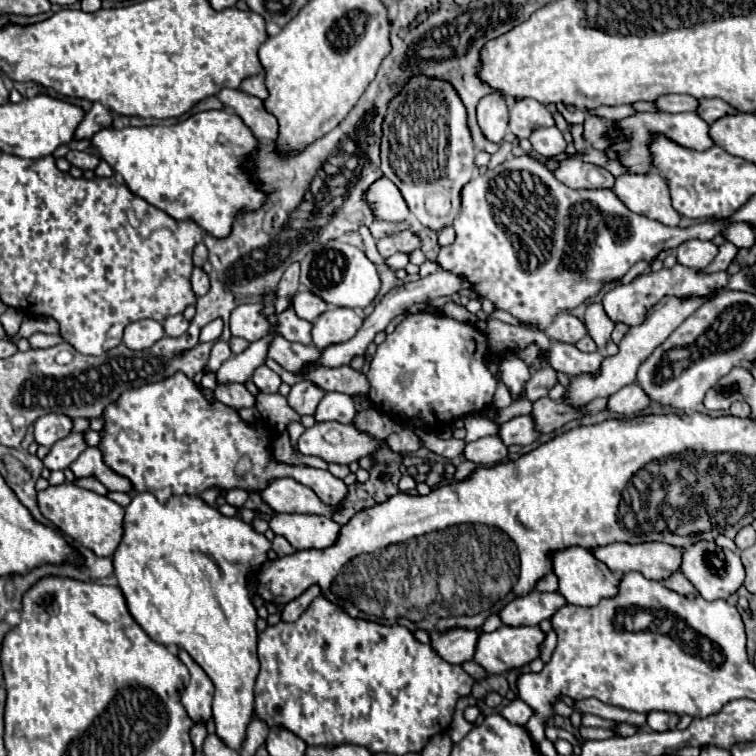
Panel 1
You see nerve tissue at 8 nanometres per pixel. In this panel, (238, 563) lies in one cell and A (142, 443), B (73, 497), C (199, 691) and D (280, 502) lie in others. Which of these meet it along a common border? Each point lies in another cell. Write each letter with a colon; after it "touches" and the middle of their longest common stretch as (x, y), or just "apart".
A: touches (168, 498)
B: touches (122, 534)
C: touches (204, 673)
D: apart

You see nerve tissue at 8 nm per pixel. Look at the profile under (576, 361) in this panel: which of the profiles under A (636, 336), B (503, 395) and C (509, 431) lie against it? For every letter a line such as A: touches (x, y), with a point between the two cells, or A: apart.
A: touches (589, 373)
B: apart
C: apart

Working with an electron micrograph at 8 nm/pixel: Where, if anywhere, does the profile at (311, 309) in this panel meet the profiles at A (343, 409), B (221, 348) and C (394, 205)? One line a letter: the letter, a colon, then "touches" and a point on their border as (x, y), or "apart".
A: apart
B: apart
C: apart

